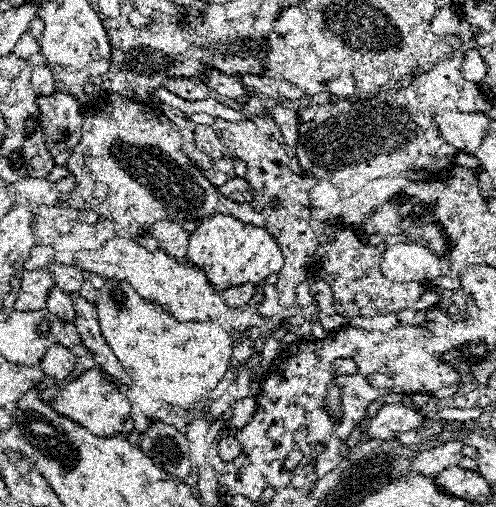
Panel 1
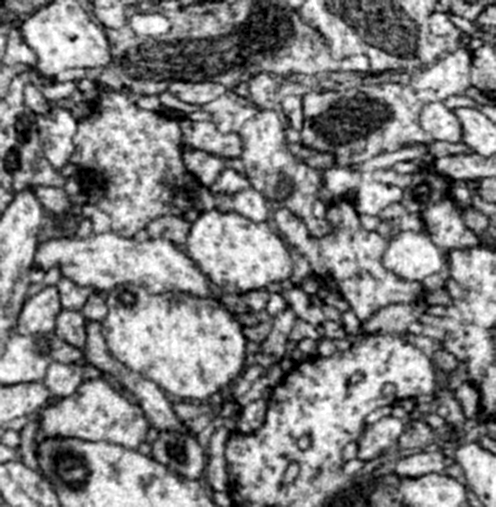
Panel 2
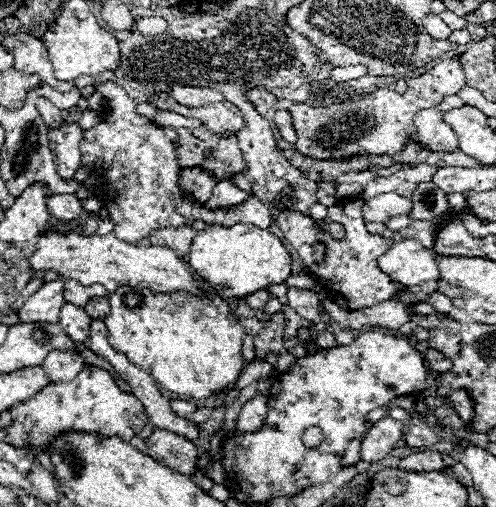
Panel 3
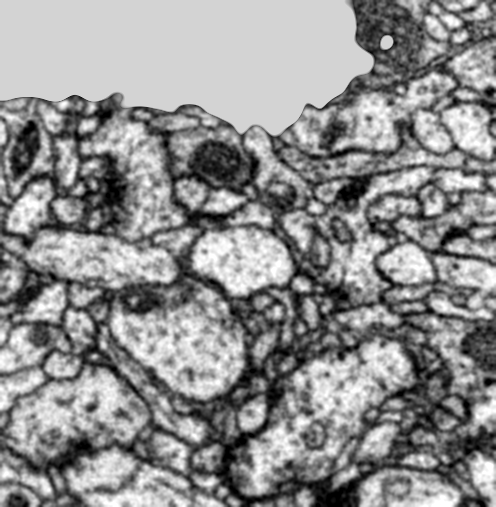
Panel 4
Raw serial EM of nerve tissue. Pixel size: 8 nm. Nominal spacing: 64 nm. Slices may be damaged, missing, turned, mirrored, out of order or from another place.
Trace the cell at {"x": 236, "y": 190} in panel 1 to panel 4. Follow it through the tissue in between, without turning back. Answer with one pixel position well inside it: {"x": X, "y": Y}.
{"x": 222, "y": 202}

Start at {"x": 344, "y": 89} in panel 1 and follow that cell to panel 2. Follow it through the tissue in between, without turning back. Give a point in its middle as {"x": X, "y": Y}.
{"x": 357, "y": 63}

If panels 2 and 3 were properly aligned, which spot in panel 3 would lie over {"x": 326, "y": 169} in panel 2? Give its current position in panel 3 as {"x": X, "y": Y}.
{"x": 327, "y": 178}

